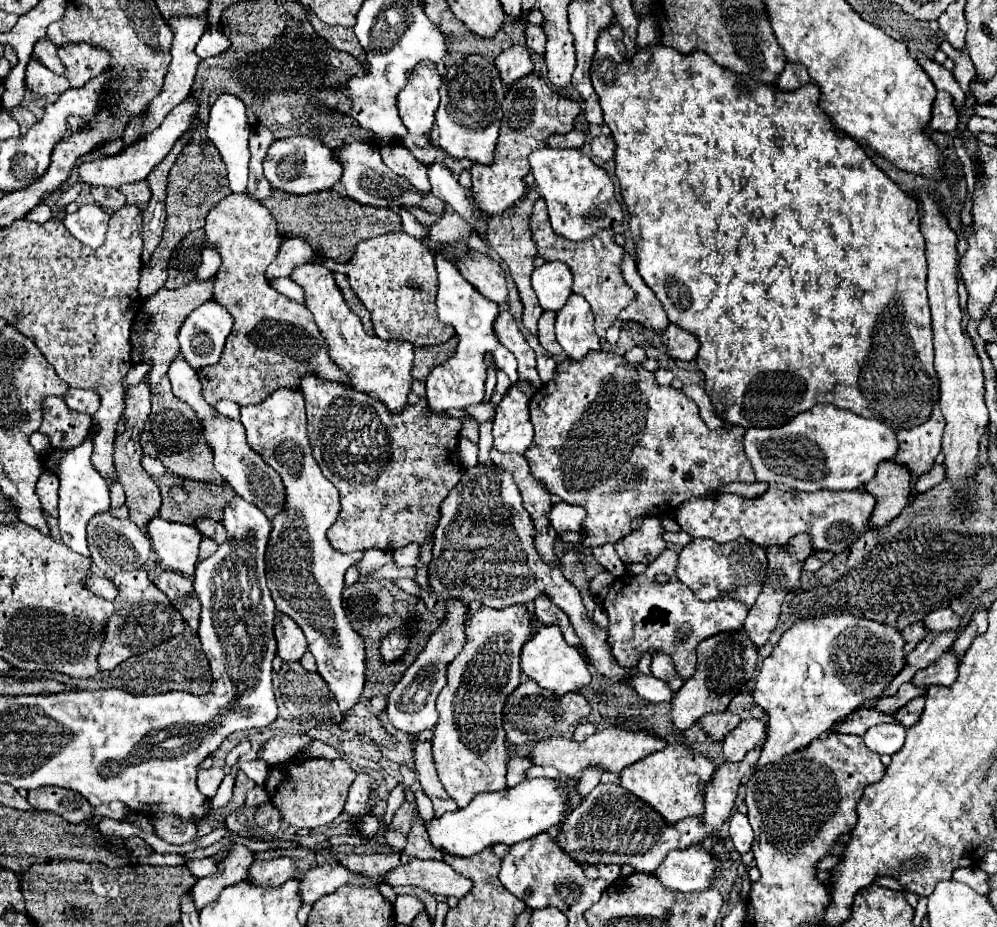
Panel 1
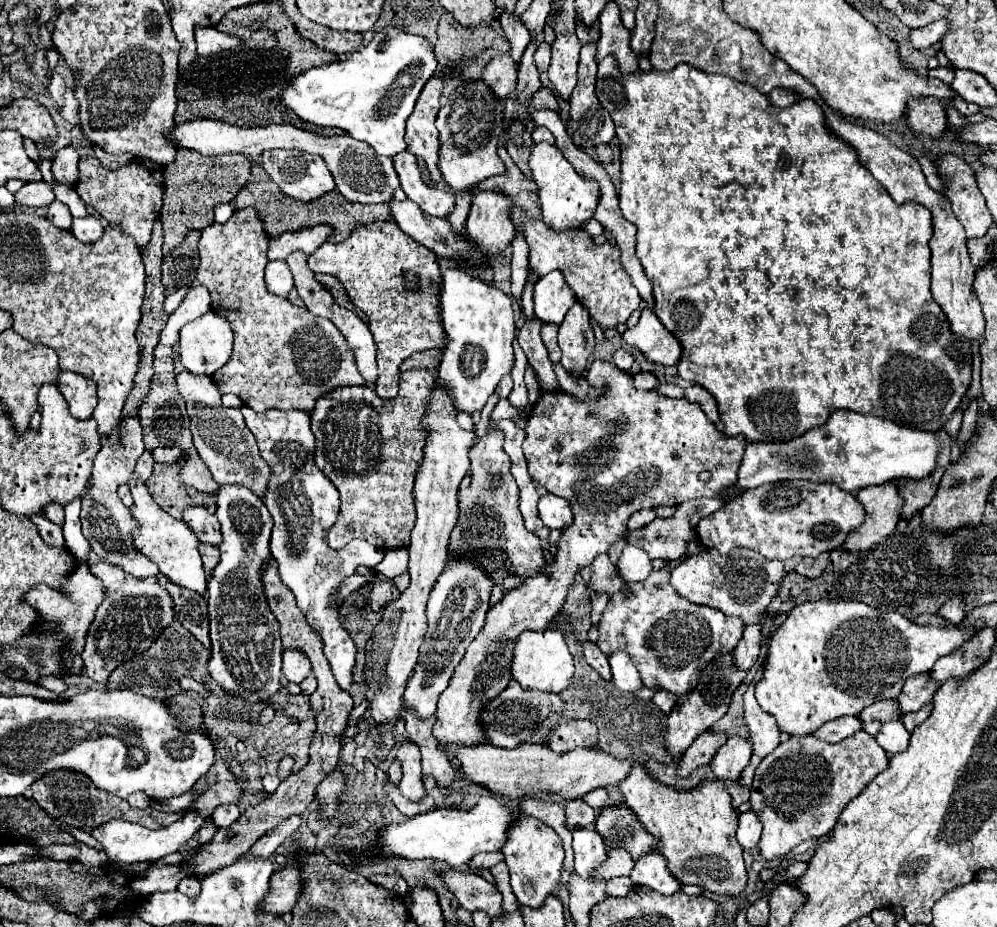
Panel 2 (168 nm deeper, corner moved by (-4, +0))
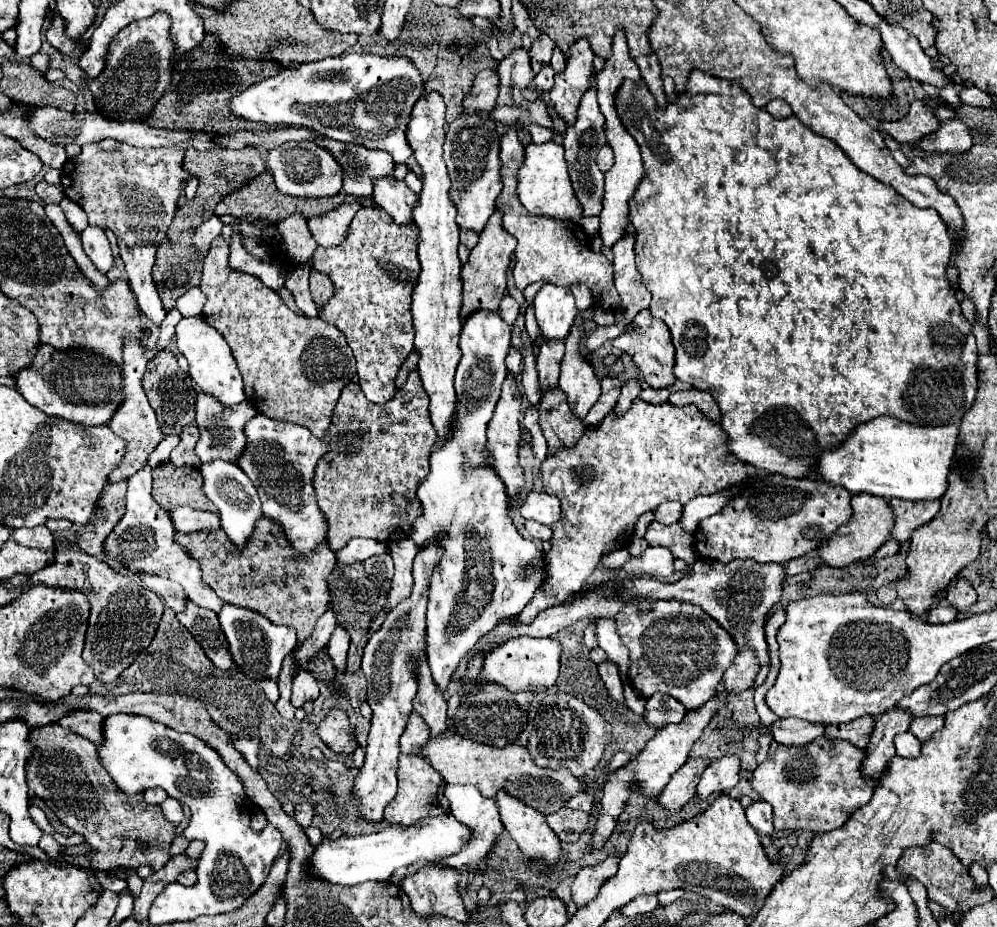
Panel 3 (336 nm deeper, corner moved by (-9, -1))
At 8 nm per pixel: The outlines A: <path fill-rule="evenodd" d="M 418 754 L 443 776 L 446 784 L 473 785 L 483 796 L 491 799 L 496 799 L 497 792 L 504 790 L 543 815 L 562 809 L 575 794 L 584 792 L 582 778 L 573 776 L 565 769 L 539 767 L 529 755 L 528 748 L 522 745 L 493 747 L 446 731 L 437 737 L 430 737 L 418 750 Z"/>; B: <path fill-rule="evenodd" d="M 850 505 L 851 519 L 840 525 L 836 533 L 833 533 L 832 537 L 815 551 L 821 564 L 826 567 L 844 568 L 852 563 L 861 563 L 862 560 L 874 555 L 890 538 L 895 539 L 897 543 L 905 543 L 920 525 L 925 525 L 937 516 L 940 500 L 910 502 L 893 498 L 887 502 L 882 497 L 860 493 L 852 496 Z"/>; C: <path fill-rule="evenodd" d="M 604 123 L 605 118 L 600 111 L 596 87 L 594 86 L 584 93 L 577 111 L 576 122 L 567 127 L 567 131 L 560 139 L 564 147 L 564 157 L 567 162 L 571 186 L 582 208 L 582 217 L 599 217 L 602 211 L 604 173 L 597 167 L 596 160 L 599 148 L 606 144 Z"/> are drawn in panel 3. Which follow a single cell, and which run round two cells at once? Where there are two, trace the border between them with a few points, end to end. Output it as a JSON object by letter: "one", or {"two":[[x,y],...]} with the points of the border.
{"A":"one","B":{"two":[[888,502],[887,504],[894,518],[894,523],[890,529],[890,537]]},"C":"one"}

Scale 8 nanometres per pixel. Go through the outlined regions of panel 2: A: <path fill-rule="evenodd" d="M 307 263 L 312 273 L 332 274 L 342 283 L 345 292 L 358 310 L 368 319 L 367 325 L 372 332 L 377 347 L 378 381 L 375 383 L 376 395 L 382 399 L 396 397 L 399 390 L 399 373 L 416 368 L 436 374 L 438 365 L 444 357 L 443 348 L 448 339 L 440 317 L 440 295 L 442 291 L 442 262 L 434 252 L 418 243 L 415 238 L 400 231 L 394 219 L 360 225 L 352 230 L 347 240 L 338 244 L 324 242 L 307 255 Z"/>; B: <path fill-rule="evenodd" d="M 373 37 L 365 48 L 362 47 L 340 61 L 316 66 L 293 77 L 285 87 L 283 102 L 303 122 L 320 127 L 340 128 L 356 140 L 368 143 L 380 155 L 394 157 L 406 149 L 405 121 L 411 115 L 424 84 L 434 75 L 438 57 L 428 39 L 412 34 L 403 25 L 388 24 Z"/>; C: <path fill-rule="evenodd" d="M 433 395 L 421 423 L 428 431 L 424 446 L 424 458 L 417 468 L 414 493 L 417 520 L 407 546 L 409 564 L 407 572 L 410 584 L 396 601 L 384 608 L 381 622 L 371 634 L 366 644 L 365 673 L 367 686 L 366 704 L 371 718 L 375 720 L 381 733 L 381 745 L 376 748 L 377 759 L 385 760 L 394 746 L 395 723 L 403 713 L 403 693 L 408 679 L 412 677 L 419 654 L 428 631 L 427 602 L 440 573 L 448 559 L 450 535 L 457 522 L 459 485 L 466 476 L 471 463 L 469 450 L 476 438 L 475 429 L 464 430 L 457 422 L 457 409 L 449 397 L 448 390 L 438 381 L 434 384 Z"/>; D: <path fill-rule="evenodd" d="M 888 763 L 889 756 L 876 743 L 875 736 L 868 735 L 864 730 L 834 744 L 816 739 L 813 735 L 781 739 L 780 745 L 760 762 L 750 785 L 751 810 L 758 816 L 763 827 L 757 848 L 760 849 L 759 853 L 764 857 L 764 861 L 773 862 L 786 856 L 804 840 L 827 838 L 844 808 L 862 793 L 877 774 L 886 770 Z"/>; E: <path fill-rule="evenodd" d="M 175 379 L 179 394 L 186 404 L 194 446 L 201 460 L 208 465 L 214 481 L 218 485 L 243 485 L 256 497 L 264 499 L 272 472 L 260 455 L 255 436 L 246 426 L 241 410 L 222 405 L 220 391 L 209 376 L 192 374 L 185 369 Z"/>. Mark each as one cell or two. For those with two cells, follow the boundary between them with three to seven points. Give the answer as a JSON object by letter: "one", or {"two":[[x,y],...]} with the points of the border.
{"A":{"two":[[442,349],[430,348],[415,351],[399,366],[400,372]]},"B":"one","C":"one","D":"one","E":"one"}

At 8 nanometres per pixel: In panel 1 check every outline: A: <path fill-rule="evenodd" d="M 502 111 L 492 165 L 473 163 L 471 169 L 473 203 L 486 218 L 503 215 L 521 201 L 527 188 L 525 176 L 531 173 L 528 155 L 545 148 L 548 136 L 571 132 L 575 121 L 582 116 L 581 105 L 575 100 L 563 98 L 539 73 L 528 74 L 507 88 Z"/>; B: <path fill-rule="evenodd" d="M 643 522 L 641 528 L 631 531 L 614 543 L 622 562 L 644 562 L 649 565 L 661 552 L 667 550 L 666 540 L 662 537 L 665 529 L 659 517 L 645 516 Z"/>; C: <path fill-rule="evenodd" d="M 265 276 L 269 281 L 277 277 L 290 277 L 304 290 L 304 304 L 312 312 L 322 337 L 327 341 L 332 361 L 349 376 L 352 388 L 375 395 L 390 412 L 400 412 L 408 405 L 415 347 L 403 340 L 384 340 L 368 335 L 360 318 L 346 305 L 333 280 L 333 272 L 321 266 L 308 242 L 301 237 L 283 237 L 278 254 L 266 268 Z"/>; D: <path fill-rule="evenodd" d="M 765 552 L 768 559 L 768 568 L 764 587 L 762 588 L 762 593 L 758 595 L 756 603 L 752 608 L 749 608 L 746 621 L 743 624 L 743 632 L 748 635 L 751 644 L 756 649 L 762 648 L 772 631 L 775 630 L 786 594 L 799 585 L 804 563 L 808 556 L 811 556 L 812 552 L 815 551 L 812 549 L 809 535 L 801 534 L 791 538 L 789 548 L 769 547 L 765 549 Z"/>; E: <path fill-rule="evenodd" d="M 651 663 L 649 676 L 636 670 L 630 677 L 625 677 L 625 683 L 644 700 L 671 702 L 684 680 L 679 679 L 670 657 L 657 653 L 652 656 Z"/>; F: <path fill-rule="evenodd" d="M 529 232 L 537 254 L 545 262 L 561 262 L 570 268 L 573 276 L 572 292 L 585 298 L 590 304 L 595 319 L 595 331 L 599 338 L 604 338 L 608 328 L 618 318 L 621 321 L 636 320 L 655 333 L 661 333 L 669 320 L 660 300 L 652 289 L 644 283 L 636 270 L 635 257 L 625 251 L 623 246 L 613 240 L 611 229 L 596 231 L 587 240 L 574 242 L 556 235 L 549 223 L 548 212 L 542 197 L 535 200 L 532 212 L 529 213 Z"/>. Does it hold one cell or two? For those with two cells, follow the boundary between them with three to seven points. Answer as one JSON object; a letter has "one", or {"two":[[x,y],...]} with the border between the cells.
{"A":"one","B":"one","C":{"two":[[315,260],[298,264],[290,272],[290,276]]},"D":"one","E":{"two":[[651,674],[661,679],[674,692]]},"F":{"two":[[625,251],[621,257],[620,270],[633,296],[619,317]]}}

